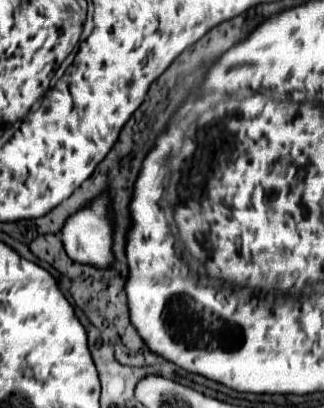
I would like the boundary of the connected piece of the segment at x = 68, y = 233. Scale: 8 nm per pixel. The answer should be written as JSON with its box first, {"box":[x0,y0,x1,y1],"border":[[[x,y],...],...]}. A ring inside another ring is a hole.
{"box":[61,194,113,268],"border":[[[103,194],[99,198],[95,198],[87,208],[79,210],[77,214],[73,214],[61,232],[61,240],[65,244],[65,250],[69,254],[69,258],[73,258],[75,262],[81,264],[91,264],[95,268],[109,268],[113,262],[113,252],[111,252],[111,244],[113,244],[113,224],[109,220],[109,196]]]}

